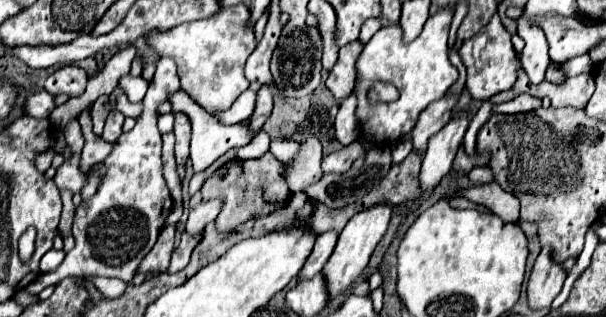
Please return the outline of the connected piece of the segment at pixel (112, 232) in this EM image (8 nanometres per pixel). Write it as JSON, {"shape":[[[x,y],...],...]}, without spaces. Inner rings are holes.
{"shape":[[[161,56],[149,90],[143,98],[143,114],[135,128],[121,134],[111,154],[105,158],[105,172],[101,184],[91,200],[83,200],[75,210],[73,238],[75,246],[67,252],[61,266],[33,280],[25,290],[33,296],[43,288],[57,284],[69,274],[77,276],[105,276],[131,282],[141,260],[149,254],[161,232],[165,216],[171,212],[173,200],[161,172],[161,134],[157,130],[157,108],[165,102],[169,90],[179,90],[179,76],[175,60]]]}

